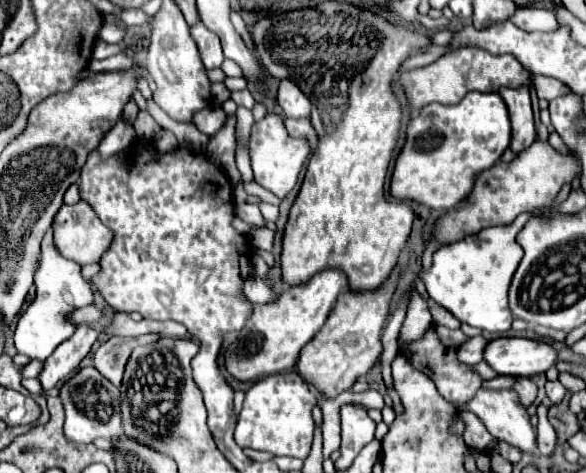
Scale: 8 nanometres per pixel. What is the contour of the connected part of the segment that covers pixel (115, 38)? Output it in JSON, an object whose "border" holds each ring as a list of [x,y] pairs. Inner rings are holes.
{"border":[[[107,22],[107,24],[103,24],[103,28],[99,30],[97,38],[103,40],[103,42],[109,42],[109,44],[121,44],[123,38],[125,38],[125,34],[127,34],[127,28],[125,28],[125,26]]]}

